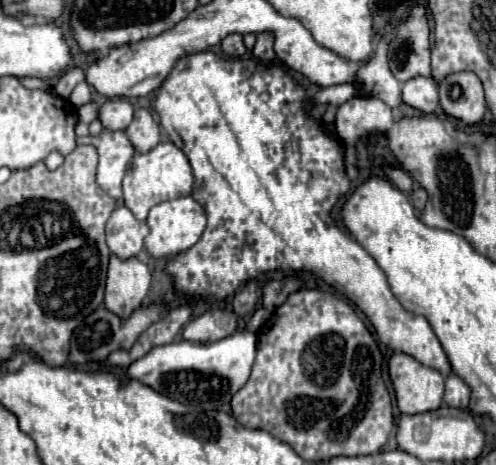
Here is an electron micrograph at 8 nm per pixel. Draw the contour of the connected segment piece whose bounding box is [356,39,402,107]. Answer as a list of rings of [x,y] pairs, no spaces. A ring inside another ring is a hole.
[[[380,39],[380,43],[374,49],[374,55],[368,63],[360,65],[356,75],[362,79],[366,91],[374,95],[376,99],[382,99],[390,107],[400,107],[402,97],[400,97],[400,81],[392,77],[392,71],[388,69],[388,39]]]

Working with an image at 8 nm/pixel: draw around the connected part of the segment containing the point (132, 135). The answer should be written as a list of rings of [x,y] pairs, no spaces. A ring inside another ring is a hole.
[[[136,109],[132,123],[126,129],[128,139],[132,141],[134,149],[140,153],[150,151],[154,145],[160,143],[160,125],[158,121],[152,117],[152,113],[148,109]]]

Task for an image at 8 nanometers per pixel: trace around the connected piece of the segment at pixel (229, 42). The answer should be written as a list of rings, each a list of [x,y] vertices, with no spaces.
[[[228,35],[224,41],[222,41],[222,51],[228,55],[228,57],[242,57],[246,53],[246,47],[242,43],[242,35]]]

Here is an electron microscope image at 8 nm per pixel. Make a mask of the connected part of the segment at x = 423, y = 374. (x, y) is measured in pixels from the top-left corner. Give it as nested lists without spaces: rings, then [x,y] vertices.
[[[394,353],[388,371],[402,415],[426,413],[442,405],[446,377],[440,371],[418,363],[406,353]]]

